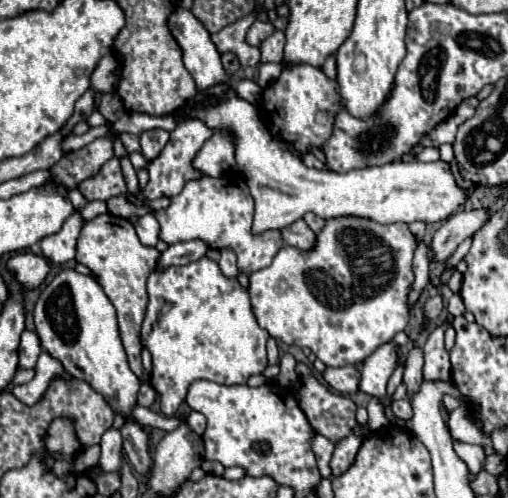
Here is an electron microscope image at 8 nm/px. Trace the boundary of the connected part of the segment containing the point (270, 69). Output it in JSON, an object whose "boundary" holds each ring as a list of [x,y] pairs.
{"boundary":[[[262,63],[260,65],[260,77],[258,77],[258,85],[266,87],[270,83],[274,83],[278,79],[278,75],[282,73],[284,63]]]}

